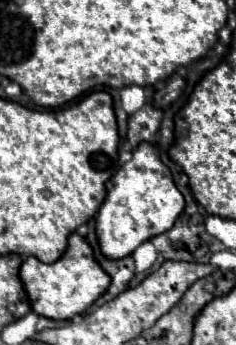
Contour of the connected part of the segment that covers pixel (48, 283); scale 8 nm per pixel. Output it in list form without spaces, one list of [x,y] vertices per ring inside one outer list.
[[[72,233],[72,237],[68,239],[68,247],[58,261],[46,265],[46,263],[38,261],[36,257],[28,257],[20,267],[20,281],[28,293],[32,311],[36,315],[42,315],[42,317],[48,317],[54,321],[66,321],[66,319],[72,319],[74,315],[82,313],[110,285],[110,277],[96,263],[92,247],[76,233]]]

